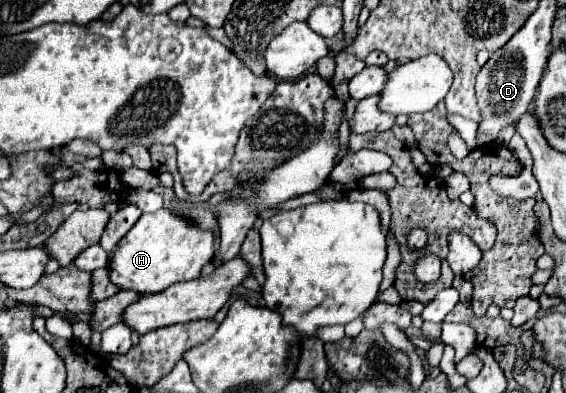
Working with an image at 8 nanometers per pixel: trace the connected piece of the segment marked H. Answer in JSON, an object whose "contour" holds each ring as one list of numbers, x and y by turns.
{"contour":[[162,207,156,213,144,213,134,227,116,245,110,257,110,279,122,287,142,295,158,293,172,283,192,281,200,277,200,271,214,257,214,231,200,229,192,219,172,213]]}

